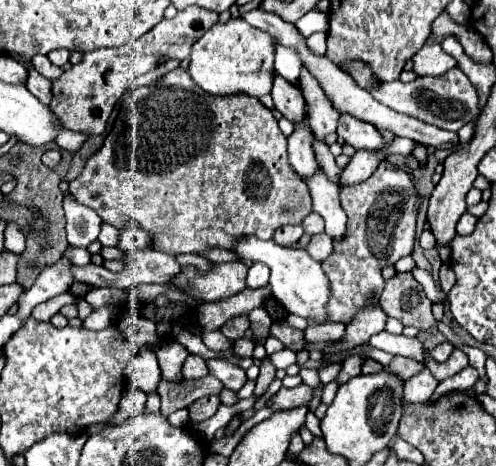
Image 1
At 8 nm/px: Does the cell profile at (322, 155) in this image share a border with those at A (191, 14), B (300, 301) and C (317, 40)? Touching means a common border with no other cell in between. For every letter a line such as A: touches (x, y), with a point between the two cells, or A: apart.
A: apart
B: apart
C: apart

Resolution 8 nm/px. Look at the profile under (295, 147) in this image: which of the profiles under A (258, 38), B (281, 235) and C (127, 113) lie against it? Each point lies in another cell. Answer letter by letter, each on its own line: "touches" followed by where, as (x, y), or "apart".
A: apart
B: apart
C: touches (289, 162)

